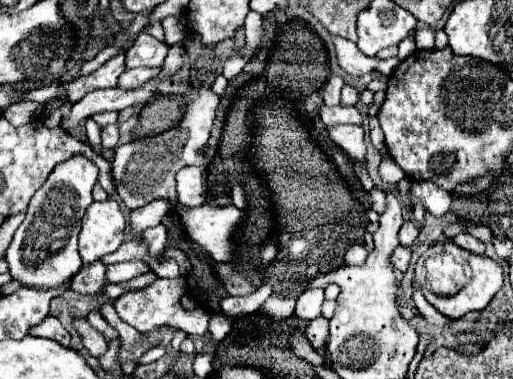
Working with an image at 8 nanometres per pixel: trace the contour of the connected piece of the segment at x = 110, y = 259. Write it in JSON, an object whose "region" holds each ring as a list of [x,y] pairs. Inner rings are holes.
{"region":[[[130,240],[126,244],[122,244],[114,254],[108,254],[108,256],[102,256],[100,262],[104,264],[116,264],[116,262],[124,262],[124,260],[146,260],[150,262],[148,258],[148,250],[146,250],[146,244],[142,240]]]}

